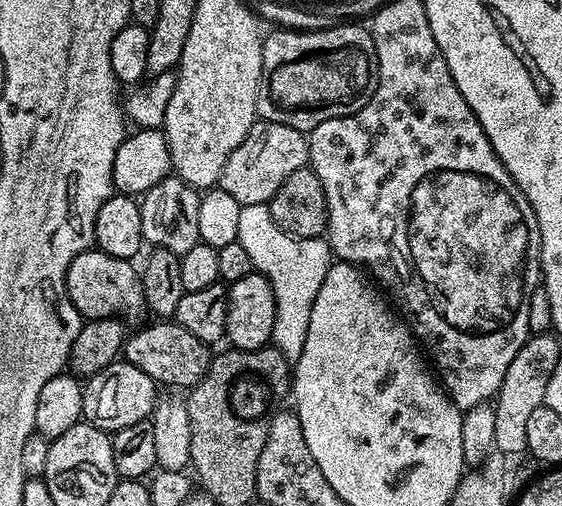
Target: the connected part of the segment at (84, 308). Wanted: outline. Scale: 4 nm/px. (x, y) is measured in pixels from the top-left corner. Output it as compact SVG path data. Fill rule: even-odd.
M98 250L77 254L67 268L67 297L87 320L110 320L144 315L143 285L136 265L129 260L113 258Z

